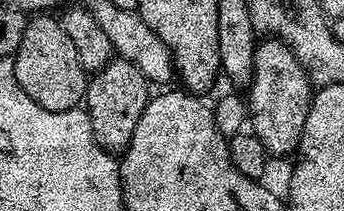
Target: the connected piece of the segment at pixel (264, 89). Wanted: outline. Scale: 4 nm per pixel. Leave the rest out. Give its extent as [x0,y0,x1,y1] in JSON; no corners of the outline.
[248,36,316,156]

